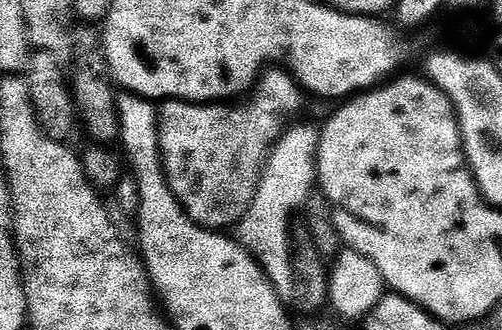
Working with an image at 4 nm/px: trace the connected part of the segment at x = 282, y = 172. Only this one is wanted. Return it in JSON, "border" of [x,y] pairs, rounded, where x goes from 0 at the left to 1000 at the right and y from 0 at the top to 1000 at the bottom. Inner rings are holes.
{"border":[[[584,376],[570,391],[544,436],[520,518],[520,548],[496,621],[488,627],[470,676],[470,730],[504,773],[520,803],[544,879],[562,909],[584,897],[584,764],[580,755],[580,694],[576,670],[584,645],[606,627],[618,588],[625,585],[631,536],[631,433],[635,394],[624,382]]]}

